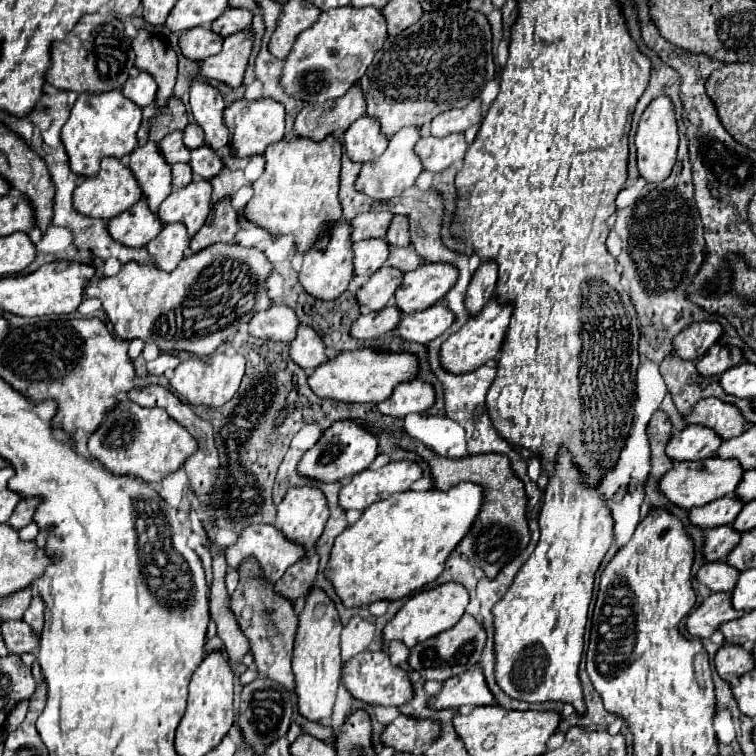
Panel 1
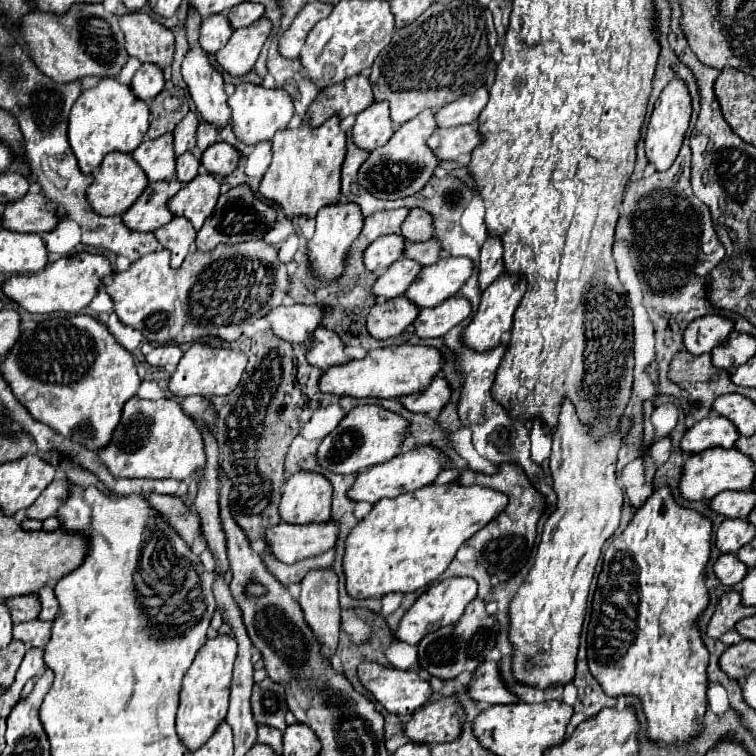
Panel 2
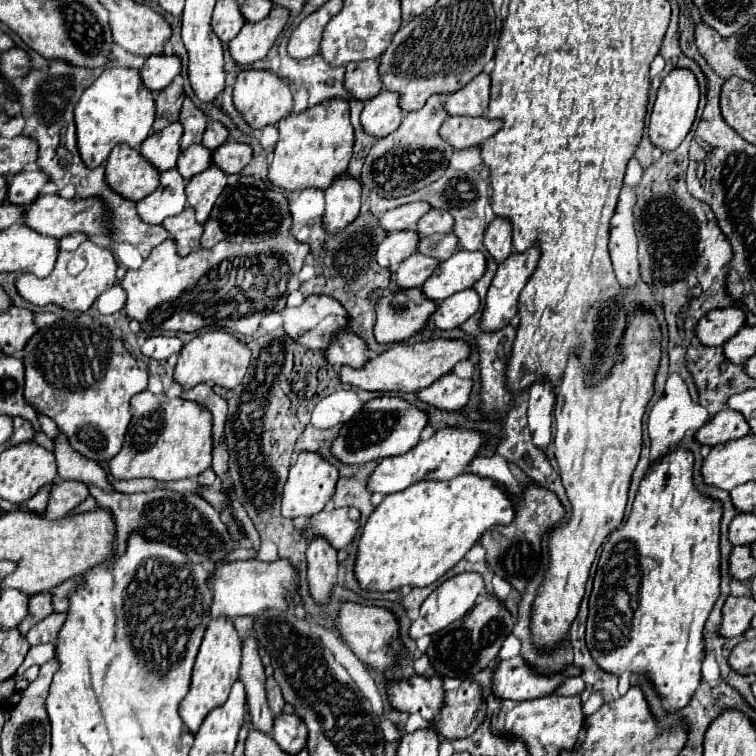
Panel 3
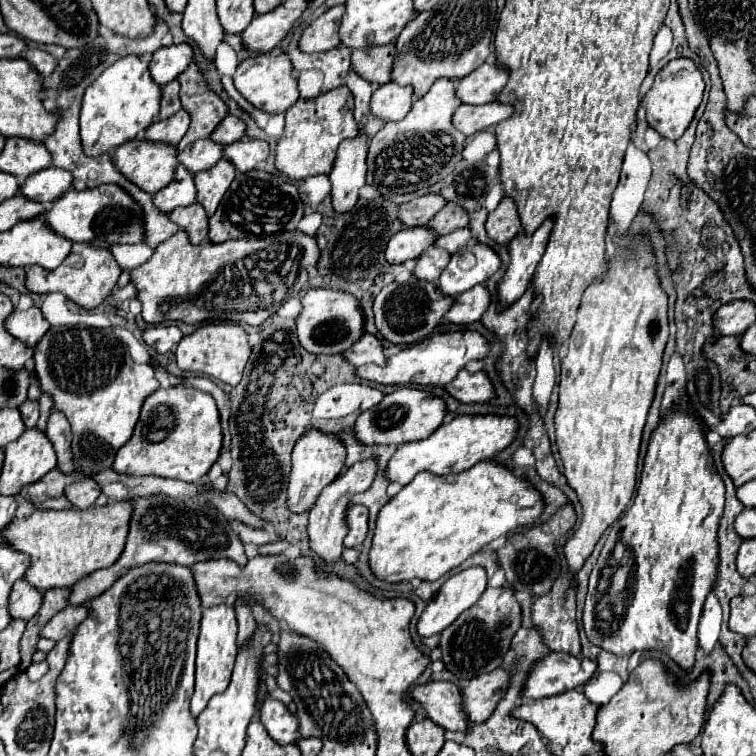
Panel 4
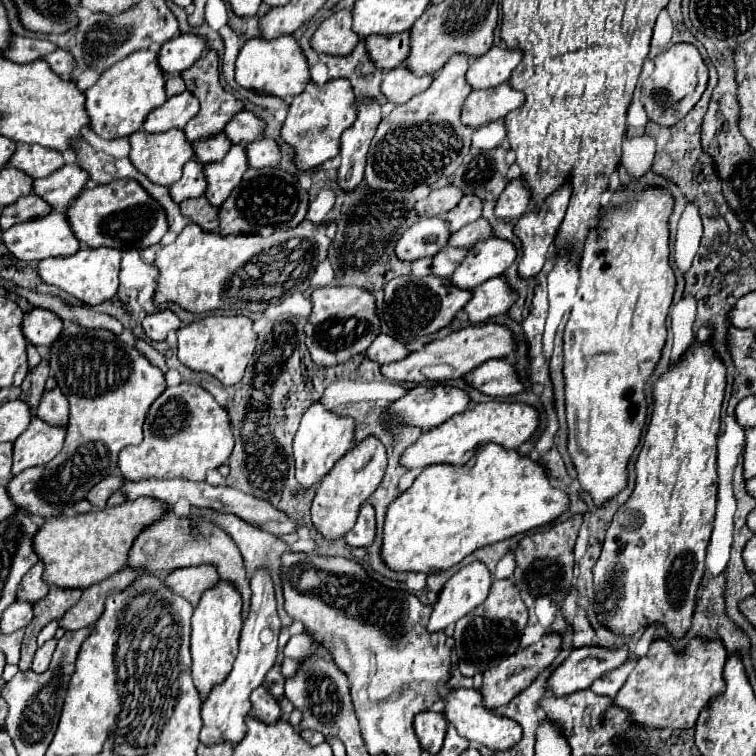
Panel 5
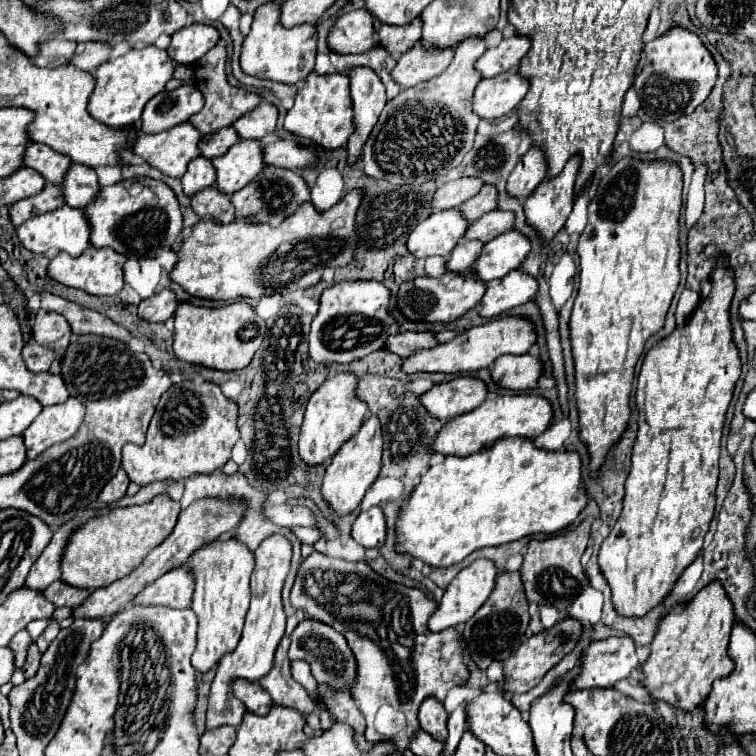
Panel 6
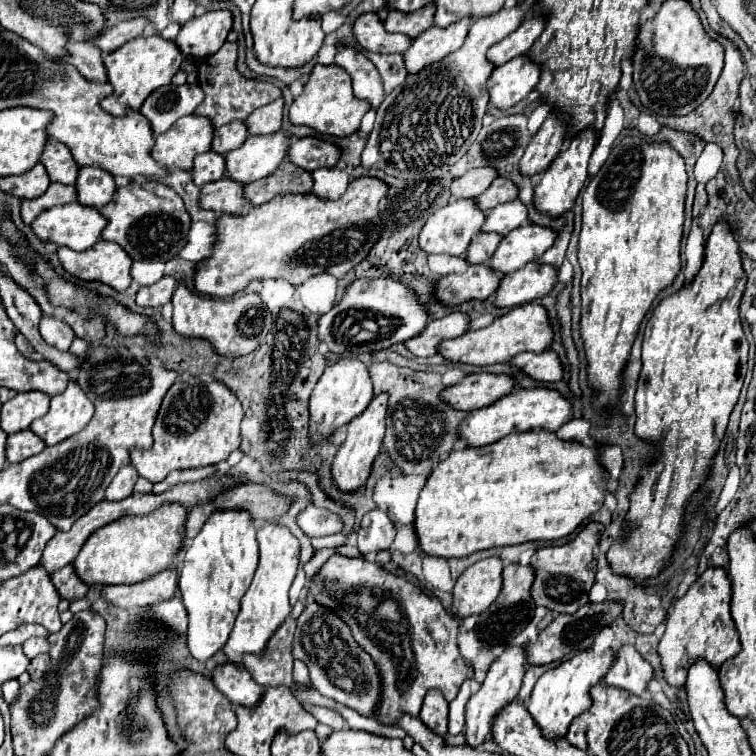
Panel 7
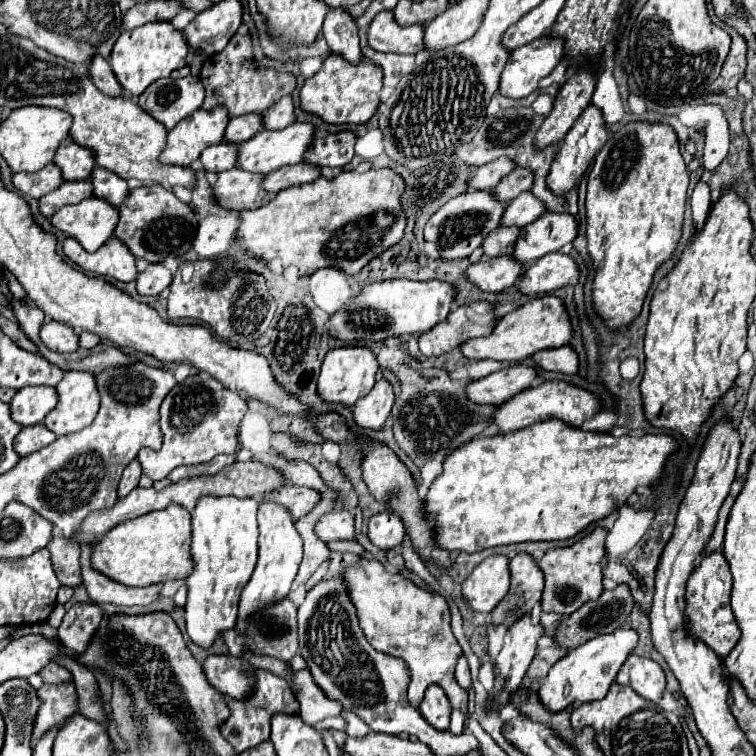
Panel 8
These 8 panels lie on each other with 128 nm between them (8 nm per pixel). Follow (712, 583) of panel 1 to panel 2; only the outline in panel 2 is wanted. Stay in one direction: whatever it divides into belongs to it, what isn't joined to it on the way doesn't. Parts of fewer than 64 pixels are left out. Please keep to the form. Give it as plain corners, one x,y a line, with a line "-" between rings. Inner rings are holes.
722,554
714,564
714,572
722,584
736,586
746,578
748,566
744,562
740,562
740,558
736,554

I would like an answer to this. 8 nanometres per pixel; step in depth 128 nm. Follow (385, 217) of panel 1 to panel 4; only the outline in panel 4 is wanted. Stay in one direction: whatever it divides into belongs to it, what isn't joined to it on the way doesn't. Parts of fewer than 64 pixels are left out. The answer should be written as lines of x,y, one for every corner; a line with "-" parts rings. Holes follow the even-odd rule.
426,194
402,204
398,218
406,226
426,226
444,206
446,200
440,198
440,194

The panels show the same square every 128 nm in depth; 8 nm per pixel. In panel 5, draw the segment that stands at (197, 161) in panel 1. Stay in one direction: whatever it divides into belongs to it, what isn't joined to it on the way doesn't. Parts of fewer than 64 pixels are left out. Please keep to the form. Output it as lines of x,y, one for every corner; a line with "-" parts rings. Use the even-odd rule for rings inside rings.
260,138
260,140
250,142
246,146
246,154
248,154
248,162
252,168
278,166
280,158
282,158
280,146
270,138

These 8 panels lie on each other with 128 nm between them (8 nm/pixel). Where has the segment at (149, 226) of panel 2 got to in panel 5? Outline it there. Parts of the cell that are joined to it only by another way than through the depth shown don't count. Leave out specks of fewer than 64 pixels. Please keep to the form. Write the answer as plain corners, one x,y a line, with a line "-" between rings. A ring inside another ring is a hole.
190,160
184,166
184,174
178,182
170,186
170,196
174,202
184,202
188,198
198,198
206,192
206,176
204,176
204,166
200,162

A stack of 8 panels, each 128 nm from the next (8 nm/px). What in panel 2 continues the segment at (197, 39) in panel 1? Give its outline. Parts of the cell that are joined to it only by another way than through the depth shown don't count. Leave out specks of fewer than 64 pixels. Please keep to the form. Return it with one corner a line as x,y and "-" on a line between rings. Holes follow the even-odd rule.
212,14
210,18
206,18
206,22
202,22
200,46
208,54
214,54
226,46
232,32
234,32
234,28
230,26
230,20
226,18
226,14

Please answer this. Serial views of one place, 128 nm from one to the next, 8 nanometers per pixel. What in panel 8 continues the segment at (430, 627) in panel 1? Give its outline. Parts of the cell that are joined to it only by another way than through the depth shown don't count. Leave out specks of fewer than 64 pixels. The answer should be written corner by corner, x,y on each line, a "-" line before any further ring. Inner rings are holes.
488,556
462,582
462,594
474,612
492,612
510,590
510,570
506,556

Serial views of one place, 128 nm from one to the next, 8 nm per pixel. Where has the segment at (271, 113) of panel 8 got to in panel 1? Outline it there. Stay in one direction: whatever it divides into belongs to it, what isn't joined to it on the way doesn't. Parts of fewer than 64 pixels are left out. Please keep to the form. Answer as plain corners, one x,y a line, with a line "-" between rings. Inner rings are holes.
188,124
184,128
184,144
188,148
198,148
198,146
204,144
204,134
202,134
202,130
200,130
198,124

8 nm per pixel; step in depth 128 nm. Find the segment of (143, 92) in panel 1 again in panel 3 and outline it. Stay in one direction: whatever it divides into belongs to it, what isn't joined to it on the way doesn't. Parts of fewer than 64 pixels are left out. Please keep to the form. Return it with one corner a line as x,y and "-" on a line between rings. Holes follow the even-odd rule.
158,54
158,56
148,56
140,74
142,74
142,82
152,92
160,92
174,80
174,76
180,74
180,70
182,70
182,60
178,56

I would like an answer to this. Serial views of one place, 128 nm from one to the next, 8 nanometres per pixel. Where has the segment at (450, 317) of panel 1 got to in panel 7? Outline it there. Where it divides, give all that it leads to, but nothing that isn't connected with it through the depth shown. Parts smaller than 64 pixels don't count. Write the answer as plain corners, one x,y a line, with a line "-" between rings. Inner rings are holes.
530,262
514,274
506,274
494,294
496,306
518,306
546,296
558,282
558,268

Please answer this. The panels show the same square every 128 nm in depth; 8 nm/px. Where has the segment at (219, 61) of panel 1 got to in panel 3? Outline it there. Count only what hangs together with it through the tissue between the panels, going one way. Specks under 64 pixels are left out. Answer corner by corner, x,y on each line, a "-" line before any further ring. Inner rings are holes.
274,6
262,22
246,22
240,34
228,44
232,58
244,66
262,60
274,46
278,34
284,30
288,18
288,10
282,10
282,6

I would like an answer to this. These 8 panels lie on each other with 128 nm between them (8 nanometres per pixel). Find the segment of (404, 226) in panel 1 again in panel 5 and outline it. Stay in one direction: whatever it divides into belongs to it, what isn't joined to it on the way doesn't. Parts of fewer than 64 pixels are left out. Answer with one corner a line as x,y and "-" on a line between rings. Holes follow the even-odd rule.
464,196
458,206
454,210
450,210
446,214
446,222
450,226
452,232
456,232
458,228
462,228
464,224
470,224
474,220
478,220
482,216
482,200
478,196

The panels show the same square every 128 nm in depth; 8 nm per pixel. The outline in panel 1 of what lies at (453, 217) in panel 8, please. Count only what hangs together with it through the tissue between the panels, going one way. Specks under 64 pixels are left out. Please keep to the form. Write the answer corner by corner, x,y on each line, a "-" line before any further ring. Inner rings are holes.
362,240
354,242
354,274
372,276
384,266
390,254
390,244
386,240

